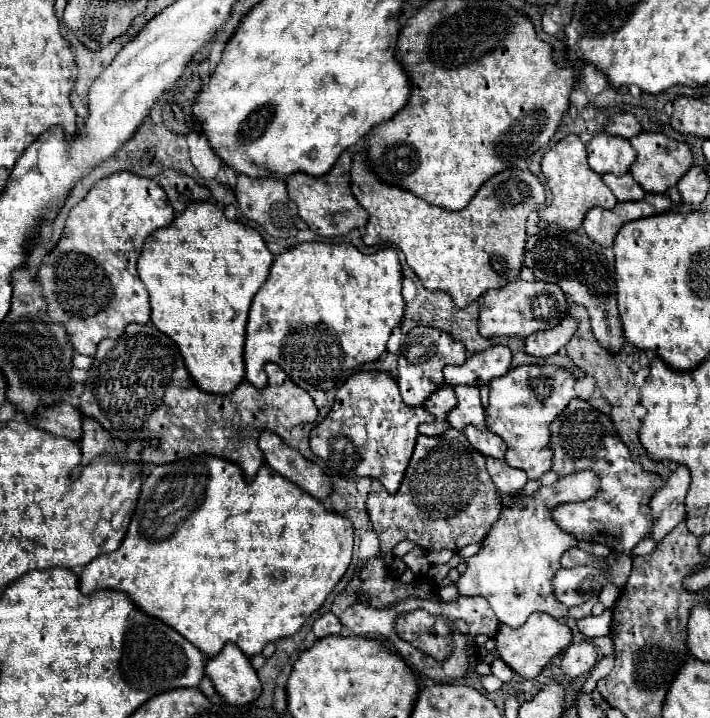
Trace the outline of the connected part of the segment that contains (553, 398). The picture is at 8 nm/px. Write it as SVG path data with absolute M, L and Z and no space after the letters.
M523 364L489 382L487 428L501 436L507 444L505 462L511 468L527 472L531 480L539 480L551 470L553 450L549 448L549 424L567 408L573 398L577 398L575 380L577 378L571 370L557 364Z

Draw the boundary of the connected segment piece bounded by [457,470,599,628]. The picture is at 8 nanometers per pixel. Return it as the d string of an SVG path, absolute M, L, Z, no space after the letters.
M583 470L559 478L553 486L541 486L533 496L513 496L509 504L501 506L501 514L497 522L489 528L481 550L467 560L467 570L457 582L459 594L479 594L487 598L499 622L511 628L519 628L521 624L525 624L525 620L533 612L547 612L553 618L565 618L569 608L555 598L553 578L559 570L561 554L577 546L579 540L569 532L561 530L555 524L551 512L565 502L583 502L595 496L597 490L599 476L595 476L595 472L591 470Z

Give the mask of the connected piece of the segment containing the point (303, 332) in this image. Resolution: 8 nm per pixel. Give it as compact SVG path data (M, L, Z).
M301 242L299 246L275 256L267 282L255 294L245 338L245 378L257 388L267 386L263 366L267 362L279 364L289 378L303 390L335 390L343 386L351 370L367 362L375 362L387 346L395 326L403 320L405 300L401 296L401 264L393 248L375 254L361 254L351 244Z

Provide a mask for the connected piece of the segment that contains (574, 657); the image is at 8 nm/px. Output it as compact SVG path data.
M583 640L583 642L571 644L563 652L563 656L559 660L559 668L567 678L579 678L579 676L591 672L595 668L597 660L599 660L599 650L595 648L595 644Z

